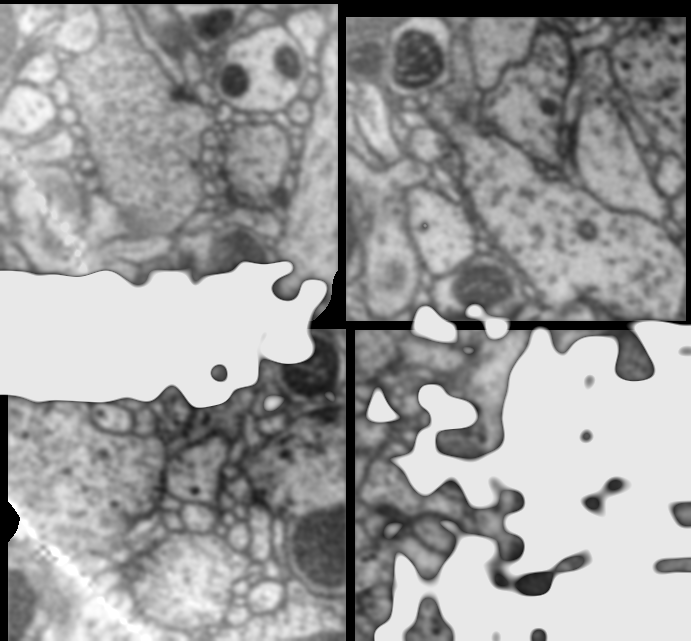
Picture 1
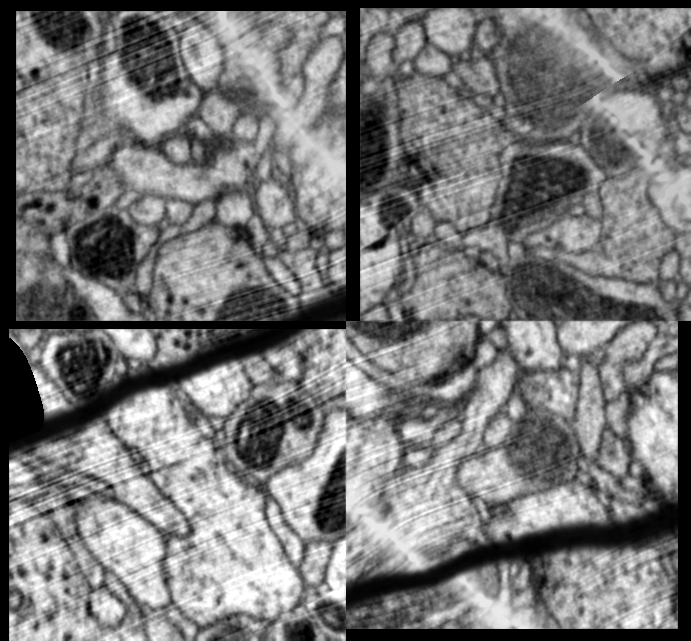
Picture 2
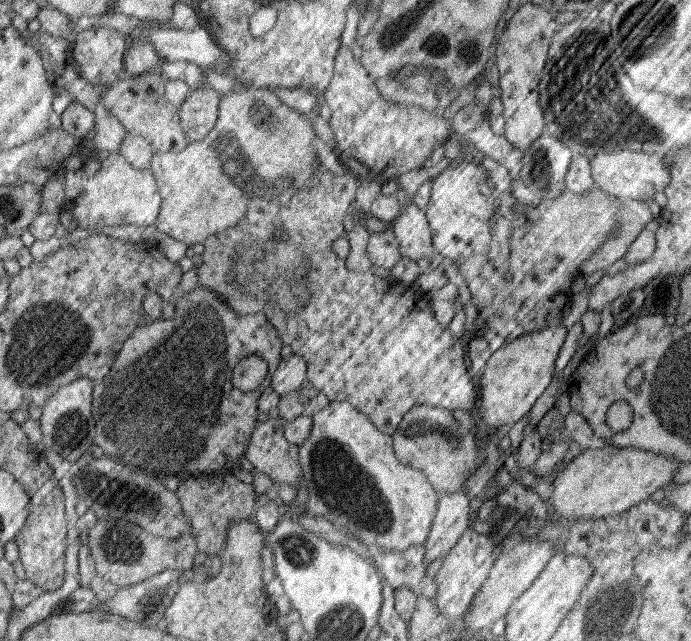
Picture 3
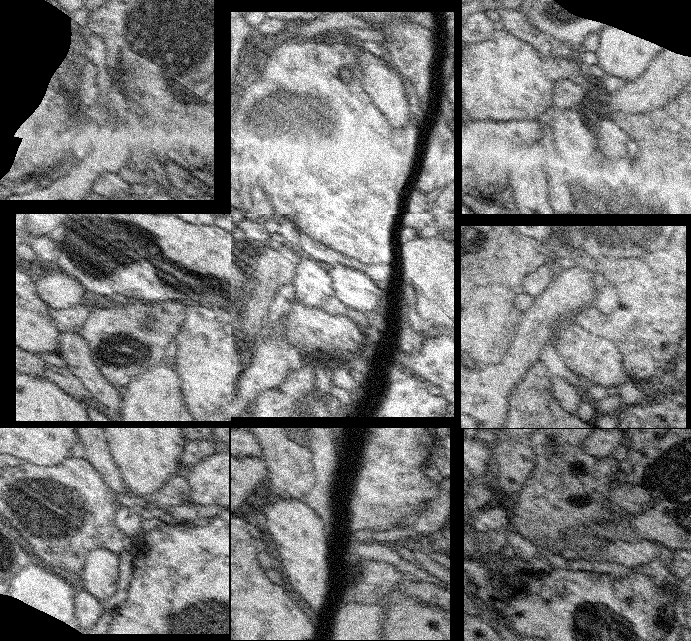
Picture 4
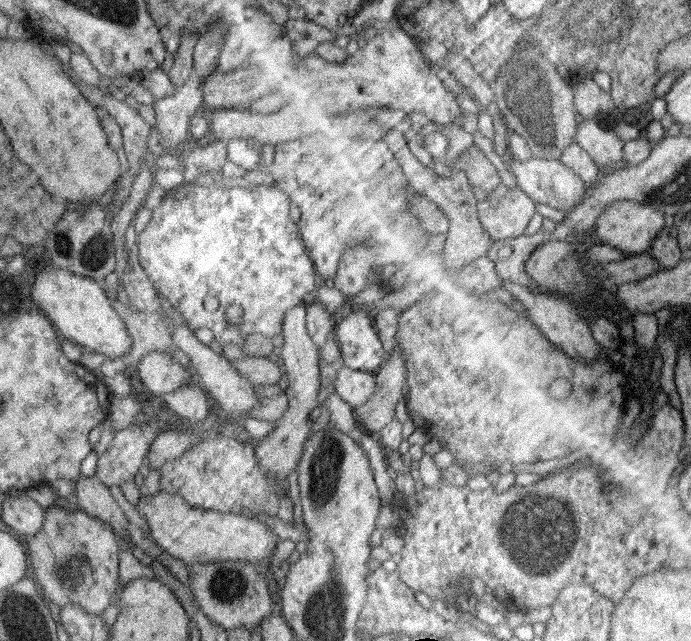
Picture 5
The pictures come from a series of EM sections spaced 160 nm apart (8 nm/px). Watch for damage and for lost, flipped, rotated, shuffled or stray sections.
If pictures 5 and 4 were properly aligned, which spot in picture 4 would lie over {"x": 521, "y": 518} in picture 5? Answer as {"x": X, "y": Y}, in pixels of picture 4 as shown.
{"x": 175, "y": 61}

